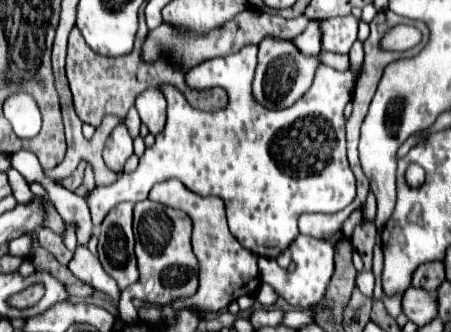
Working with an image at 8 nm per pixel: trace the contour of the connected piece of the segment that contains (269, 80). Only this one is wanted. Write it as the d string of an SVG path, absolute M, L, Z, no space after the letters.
M263 39L259 43L257 69L253 79L253 97L267 109L283 109L293 105L311 87L315 69L321 65L319 57L305 57L287 39Z

